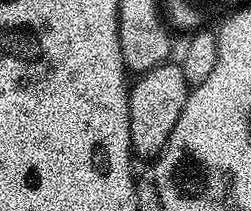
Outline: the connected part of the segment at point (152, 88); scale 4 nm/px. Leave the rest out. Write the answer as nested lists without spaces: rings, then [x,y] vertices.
[[[179,62],[160,63],[154,69],[143,72],[140,79],[131,84],[128,92],[128,112],[130,113],[130,141],[132,150],[137,156],[159,156],[164,150],[170,133],[174,133],[174,125],[178,125],[178,117],[182,117],[182,109],[188,100],[190,85],[186,81],[186,73],[182,73]]]

